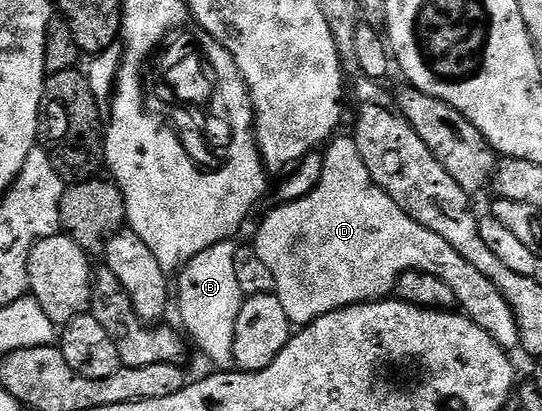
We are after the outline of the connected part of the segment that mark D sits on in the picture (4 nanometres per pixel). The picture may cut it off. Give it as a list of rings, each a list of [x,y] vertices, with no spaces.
[[[338,134],[329,141],[322,158],[320,182],[304,198],[279,203],[262,220],[258,233],[254,236],[252,247],[254,253],[268,266],[274,279],[273,295],[280,298],[280,306],[284,306],[284,314],[292,323],[307,325],[324,314],[332,314],[341,308],[353,304],[373,304],[376,300],[385,300],[391,295],[400,278],[400,274],[420,270],[428,274],[436,274],[448,286],[452,286],[452,294],[458,299],[457,307],[469,316],[480,330],[490,335],[501,348],[514,350],[519,347],[518,323],[508,306],[508,302],[500,294],[476,266],[464,262],[444,238],[432,234],[420,222],[408,218],[376,182],[368,174],[368,166],[364,166],[364,158],[360,158],[360,150],[356,150],[356,142],[349,135]]]

